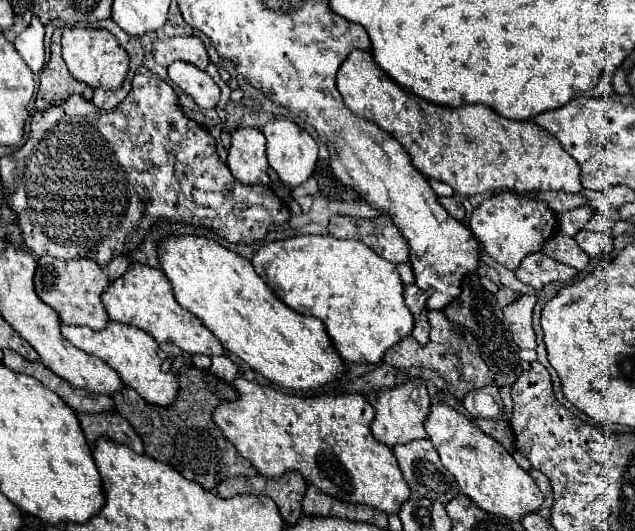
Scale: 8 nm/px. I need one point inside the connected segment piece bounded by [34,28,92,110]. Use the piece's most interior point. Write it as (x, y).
(56, 84)

